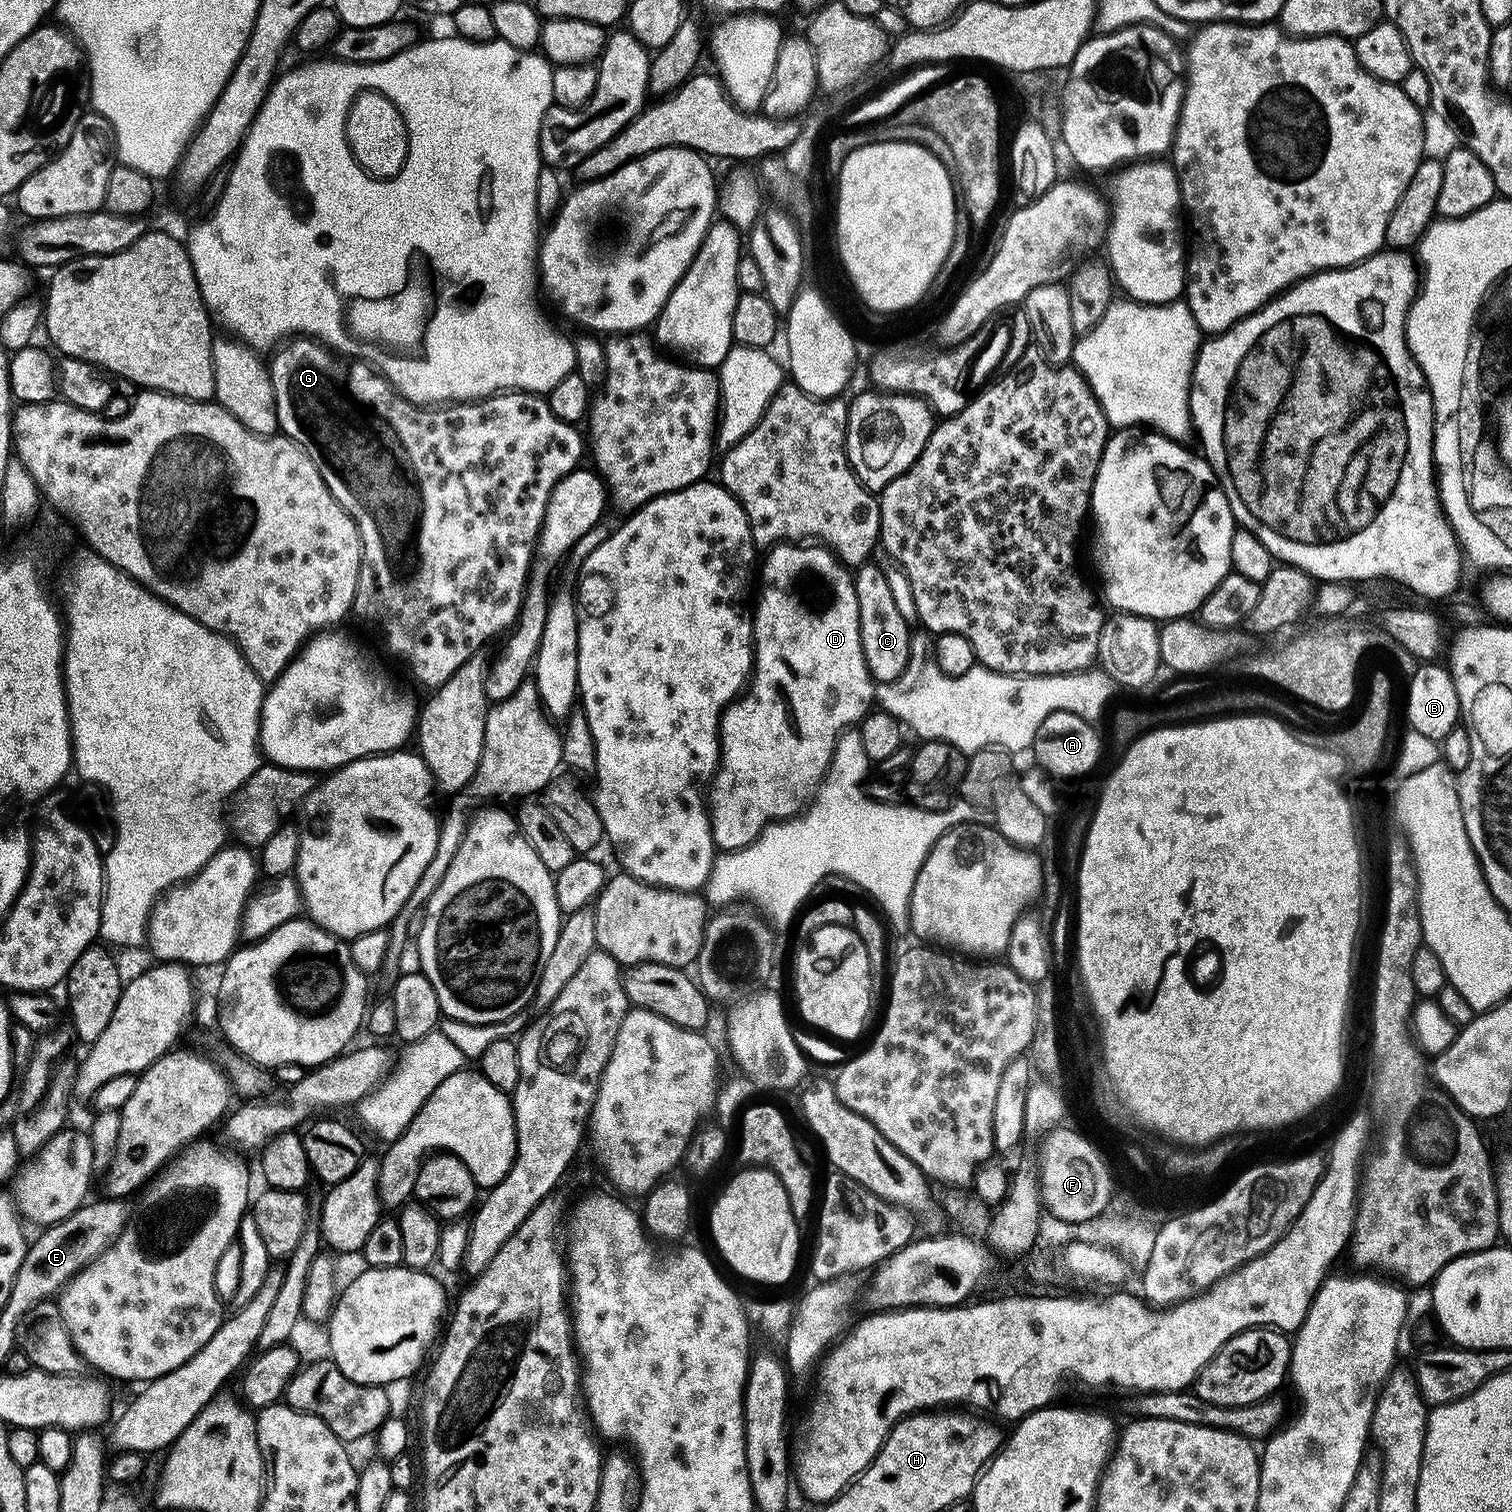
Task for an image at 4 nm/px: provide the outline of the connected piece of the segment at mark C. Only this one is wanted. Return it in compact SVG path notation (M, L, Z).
M860 570L855 573L856 593L858 594L858 610L860 611L860 633L862 634L862 654L866 654L866 666L870 670L872 679L877 685L893 684L902 674L906 674L906 666L909 662L910 650L912 649L912 638L914 629L908 625L900 604L896 601L896 592L888 581L884 572L868 572Z

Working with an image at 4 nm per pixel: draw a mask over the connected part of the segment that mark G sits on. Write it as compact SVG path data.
M293 338L287 341L272 358L270 371L278 406L280 432L300 445L302 450L306 450L314 466L318 466L318 474L322 474L330 494L334 494L334 498L348 511L350 518L354 518L360 531L364 557L358 578L355 615L360 615L366 623L373 624L384 635L384 644L388 647L389 654L394 659L401 660L412 671L412 676L418 683L425 684L428 690L441 688L446 682L450 682L450 678L454 678L454 674L458 674L458 670L462 670L462 666L466 666L466 662L470 662L470 658L483 653L483 648L499 632L504 632L509 627L508 632L517 623L551 494L563 479L581 467L580 459L583 456L585 459L586 456L586 440L581 429L562 422L554 414L554 410L550 410L543 395L531 392L497 394L486 400L451 406L411 404L371 363L355 364L355 359L341 358L335 351L311 338Z

